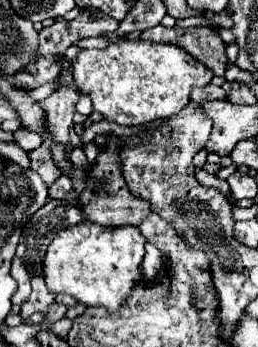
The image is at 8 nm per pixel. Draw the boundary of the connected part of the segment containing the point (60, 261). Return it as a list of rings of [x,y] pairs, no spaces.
[[[81,221],[59,231],[45,255],[43,261],[43,279],[51,293],[67,293],[77,299],[83,307],[105,307],[107,311],[119,311],[121,303],[129,297],[129,291],[141,281],[141,261],[145,255],[145,237],[139,233],[139,227],[125,225],[125,227],[103,227],[91,221]]]

